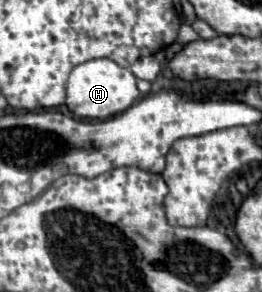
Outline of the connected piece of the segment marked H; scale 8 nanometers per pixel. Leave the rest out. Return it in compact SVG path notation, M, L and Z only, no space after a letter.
M92 59L72 69L66 89L66 107L78 119L98 119L104 121L126 111L136 99L140 91L136 89L136 77L130 69L116 65L110 59Z

